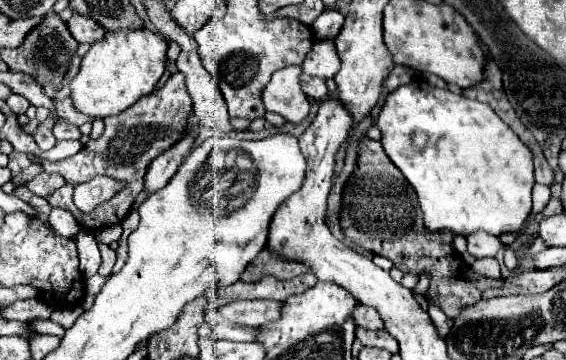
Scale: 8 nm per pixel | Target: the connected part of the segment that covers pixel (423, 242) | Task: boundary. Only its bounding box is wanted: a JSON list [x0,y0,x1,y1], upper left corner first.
[340,137,504,319]

